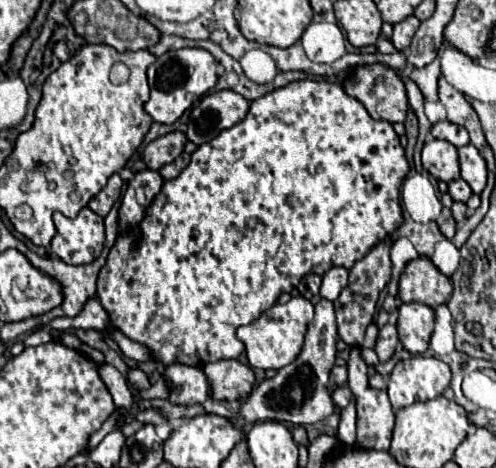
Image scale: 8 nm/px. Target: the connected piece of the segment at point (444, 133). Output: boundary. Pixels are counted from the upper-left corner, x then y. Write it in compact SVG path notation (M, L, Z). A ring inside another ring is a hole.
M439 121L439 123L435 123L435 125L431 127L431 135L433 135L435 139L445 139L445 141L449 141L449 143L453 143L455 147L463 147L463 145L469 143L467 131L465 131L463 127L459 127L459 125L449 123L449 121Z

